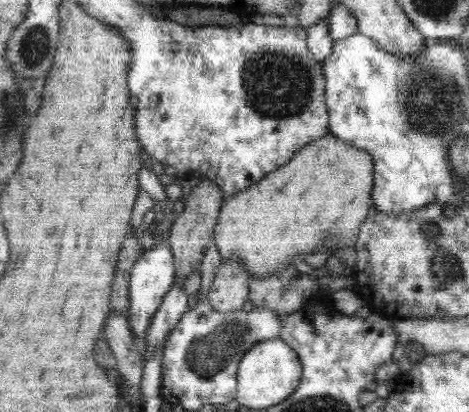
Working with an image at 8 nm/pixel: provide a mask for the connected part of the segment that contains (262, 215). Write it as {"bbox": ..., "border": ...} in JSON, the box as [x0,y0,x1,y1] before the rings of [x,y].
{"bbox":[213,133,373,277],"border":[[[332,133],[306,144],[281,169],[264,176],[248,189],[226,197],[213,229],[213,240],[221,261],[226,261],[226,257],[241,257],[249,275],[270,277],[291,265],[294,257],[318,253],[316,249],[322,249],[322,241],[341,241],[342,245],[346,245],[346,241],[356,242],[360,225],[372,209],[373,171],[373,157]]]}

